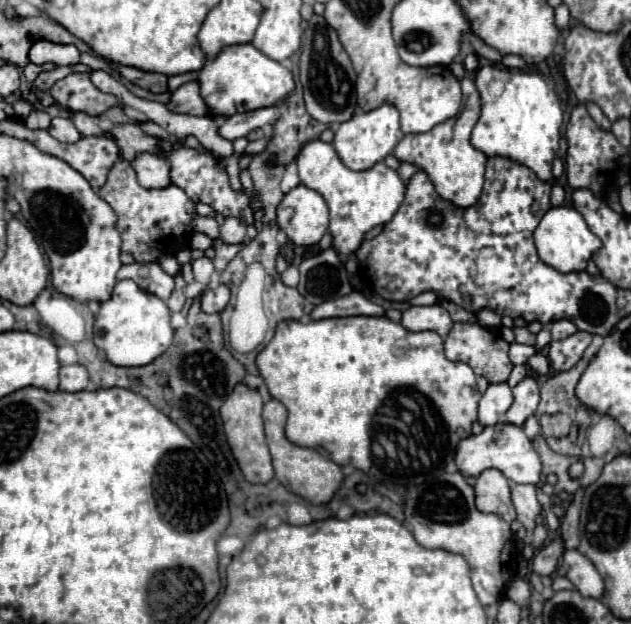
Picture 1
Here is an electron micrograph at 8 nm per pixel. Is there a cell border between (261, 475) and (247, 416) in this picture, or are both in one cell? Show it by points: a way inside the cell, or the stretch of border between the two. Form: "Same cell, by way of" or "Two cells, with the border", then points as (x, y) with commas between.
Same cell, by way of (253, 446)

